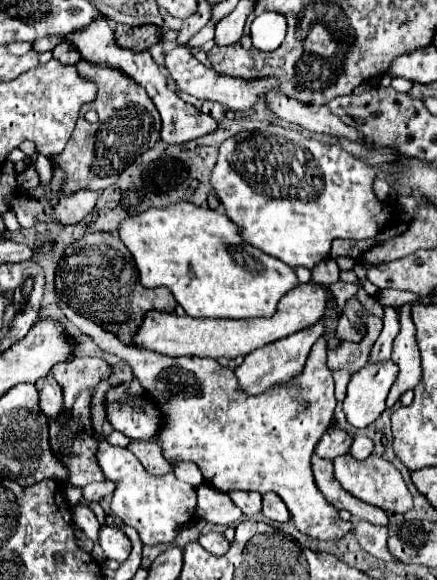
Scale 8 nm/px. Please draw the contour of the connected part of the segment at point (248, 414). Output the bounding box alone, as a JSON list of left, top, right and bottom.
[57,303,351,539]

